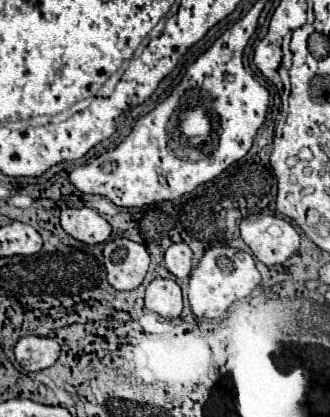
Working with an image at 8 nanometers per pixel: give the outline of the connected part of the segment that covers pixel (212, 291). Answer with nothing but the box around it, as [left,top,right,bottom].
[187,246,261,318]

